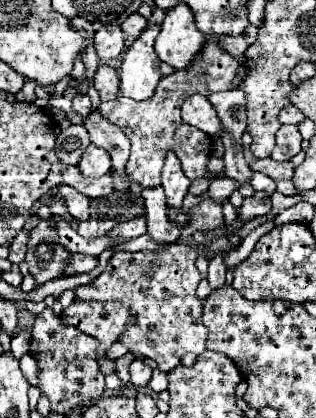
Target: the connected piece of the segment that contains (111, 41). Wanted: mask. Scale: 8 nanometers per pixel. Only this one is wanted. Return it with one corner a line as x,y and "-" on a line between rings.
114,24
102,26
94,34
94,48
96,48
96,54
100,56
100,60
116,58
124,50
124,34
122,34
120,26
114,26

